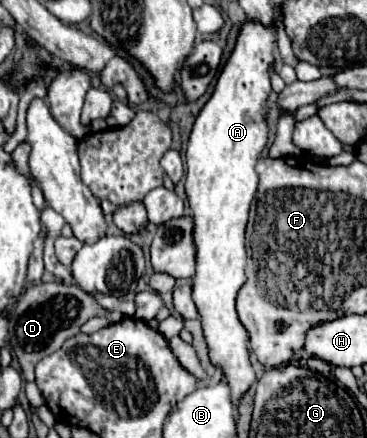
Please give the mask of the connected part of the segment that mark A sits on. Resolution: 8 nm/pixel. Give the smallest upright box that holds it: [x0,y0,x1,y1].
[186,19,276,407]

